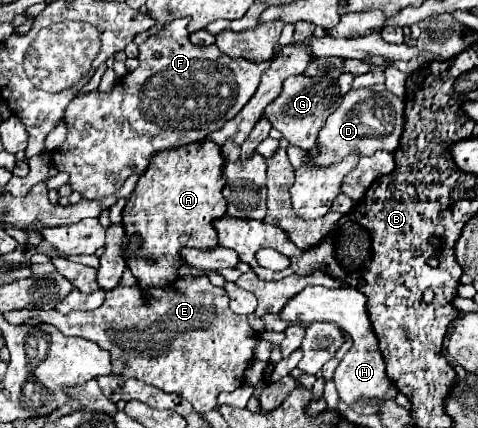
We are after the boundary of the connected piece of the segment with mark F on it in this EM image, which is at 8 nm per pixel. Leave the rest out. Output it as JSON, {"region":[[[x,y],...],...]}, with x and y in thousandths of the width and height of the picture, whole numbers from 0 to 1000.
{"region":[[[393,42],[366,44],[341,70],[316,79],[291,107],[291,159],[249,182],[232,215],[186,215],[157,224],[136,257],[140,322],[128,346],[107,355],[107,383],[123,402],[144,407],[149,444],[165,449],[174,463],[220,463],[257,435],[274,407],[299,407],[308,397],[312,369],[324,355],[370,346],[383,336],[412,332],[437,308],[462,299],[471,280],[496,271],[496,262],[521,238],[533,220],[546,173],[563,159],[563,145],[521,145],[508,136],[479,136],[446,107],[408,107],[395,93]]]}

